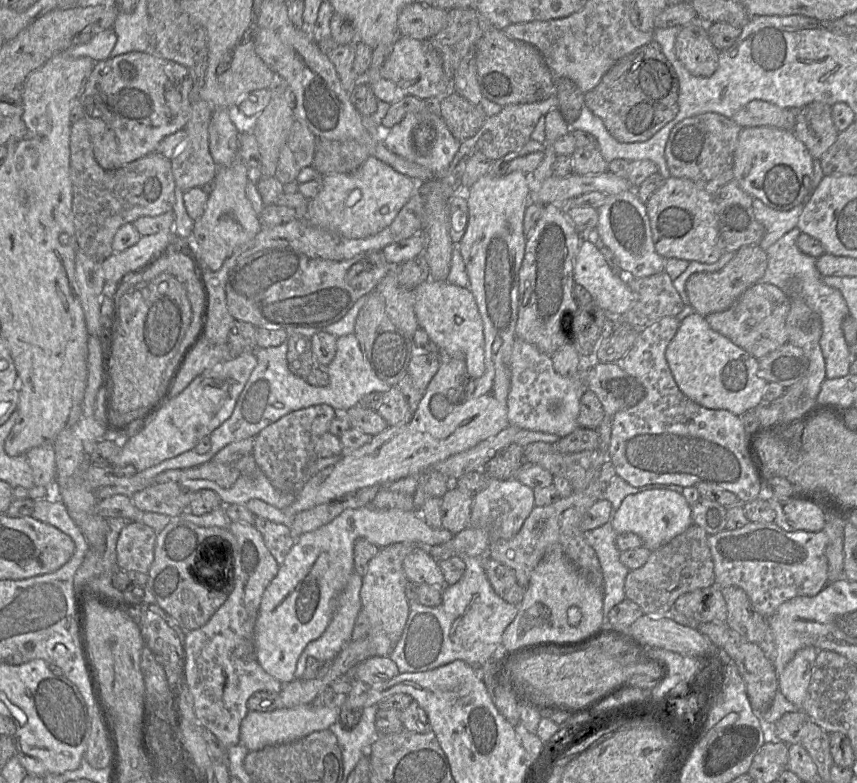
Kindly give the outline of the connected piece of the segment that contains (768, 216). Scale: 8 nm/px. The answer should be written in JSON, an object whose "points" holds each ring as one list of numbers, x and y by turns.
{"points":[[753,198,752,207,755,218,765,229,759,246,766,250,787,232,797,227,804,204,797,205,788,211,779,211,765,205,761,200]]}

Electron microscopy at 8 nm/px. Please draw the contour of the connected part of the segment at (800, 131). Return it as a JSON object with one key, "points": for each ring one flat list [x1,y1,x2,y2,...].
{"points":[[812,102,797,111,793,132,811,156,818,160,839,135,833,122,831,106,822,102]]}

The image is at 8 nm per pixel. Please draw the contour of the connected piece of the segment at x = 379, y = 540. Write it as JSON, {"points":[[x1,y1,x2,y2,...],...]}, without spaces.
{"points":[[365,506,345,510,330,523,297,538,283,564,280,565,278,573,263,592,254,628,257,661,268,674,282,684,287,684,295,679,296,665,303,650,308,643,323,634,331,621,335,601,354,572,354,542,360,537,367,539,380,549,394,543,410,543,430,548,448,542,453,534,442,527,431,528,418,512]]}

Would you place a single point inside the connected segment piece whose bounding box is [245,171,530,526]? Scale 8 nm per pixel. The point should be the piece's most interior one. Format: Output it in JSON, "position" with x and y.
{"position":[456,412]}

